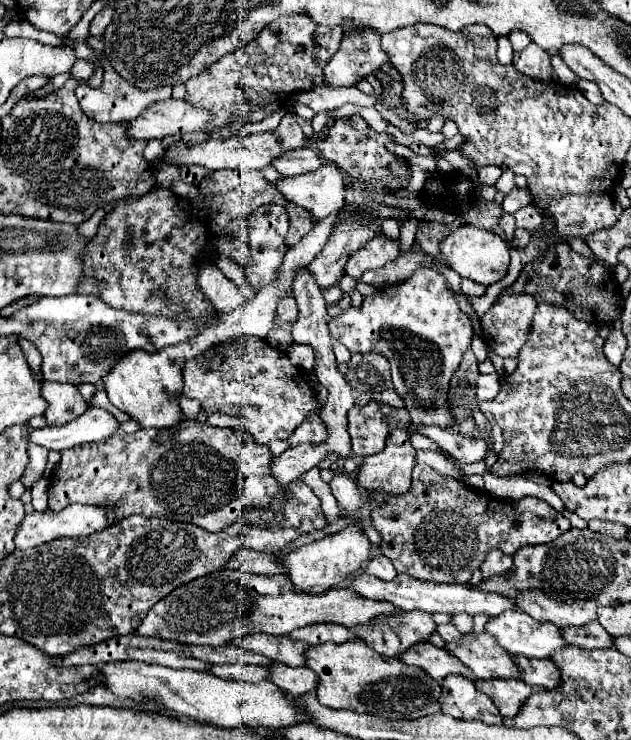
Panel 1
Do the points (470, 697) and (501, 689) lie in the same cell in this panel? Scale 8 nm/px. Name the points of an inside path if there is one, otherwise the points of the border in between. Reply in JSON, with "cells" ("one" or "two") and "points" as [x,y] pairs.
{"cells":"two","points":[[474,681],[475,687],[480,692],[488,695],[489,699],[492,699],[503,719]]}

